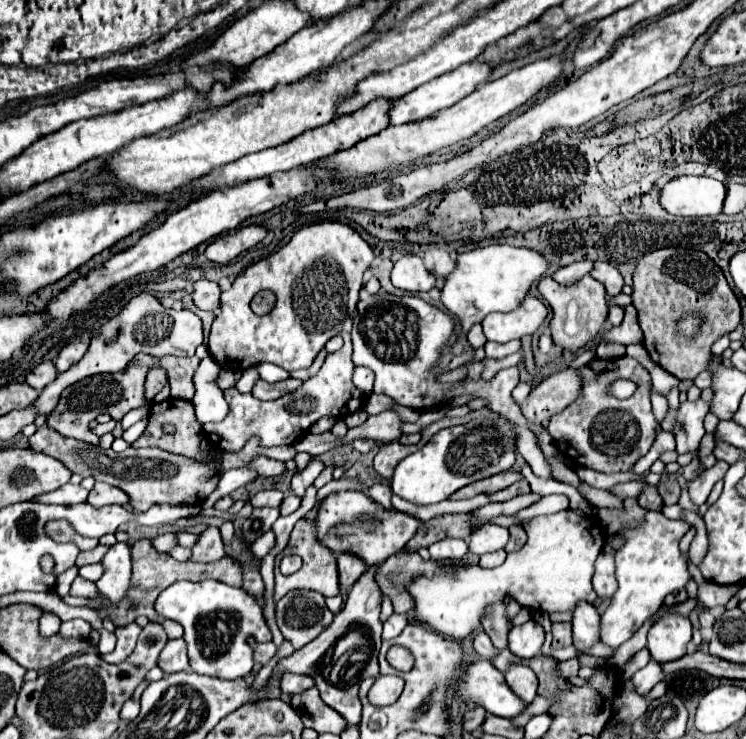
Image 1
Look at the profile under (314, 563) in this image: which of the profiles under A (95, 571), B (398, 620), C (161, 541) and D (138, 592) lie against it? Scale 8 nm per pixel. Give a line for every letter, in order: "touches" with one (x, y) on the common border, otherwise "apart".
A: apart
B: apart
C: apart
D: apart

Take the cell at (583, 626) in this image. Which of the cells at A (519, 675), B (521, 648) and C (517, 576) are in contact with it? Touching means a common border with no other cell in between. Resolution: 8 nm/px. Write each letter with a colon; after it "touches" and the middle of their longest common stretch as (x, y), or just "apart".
A: apart
B: apart
C: touches (584, 602)

